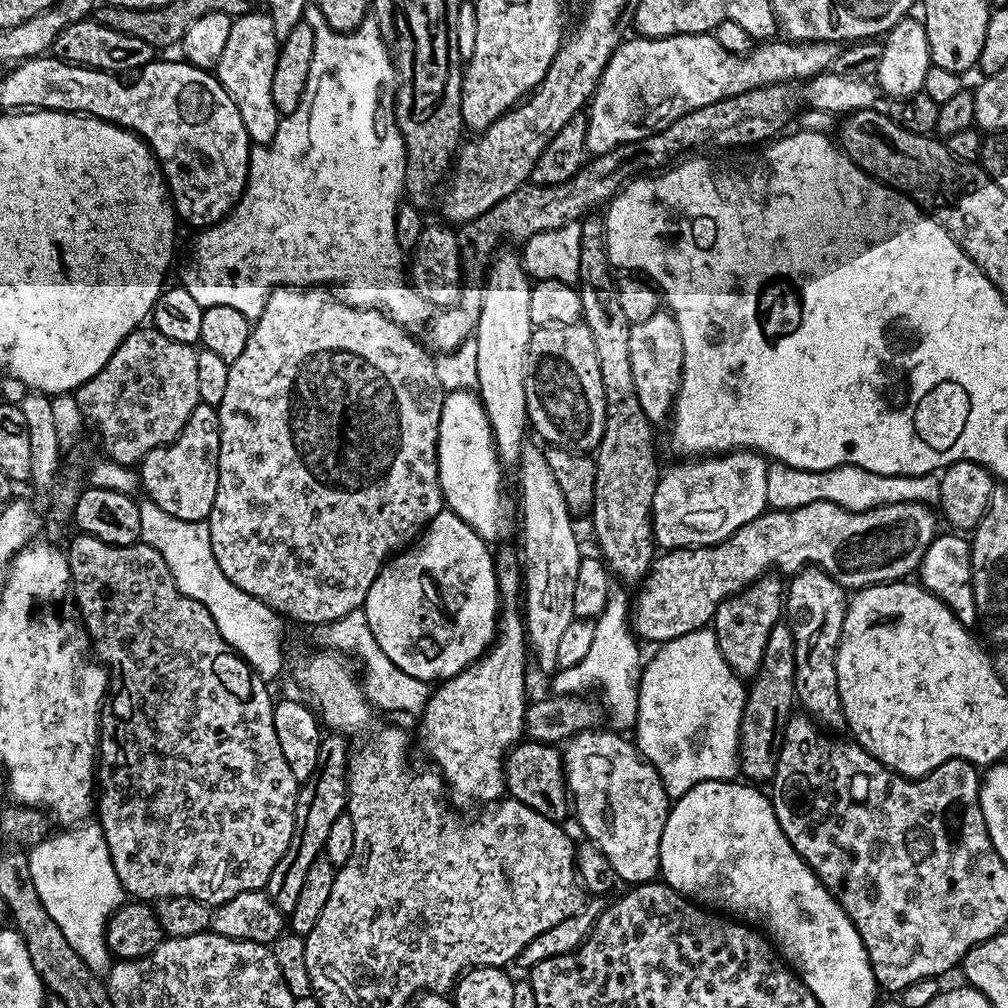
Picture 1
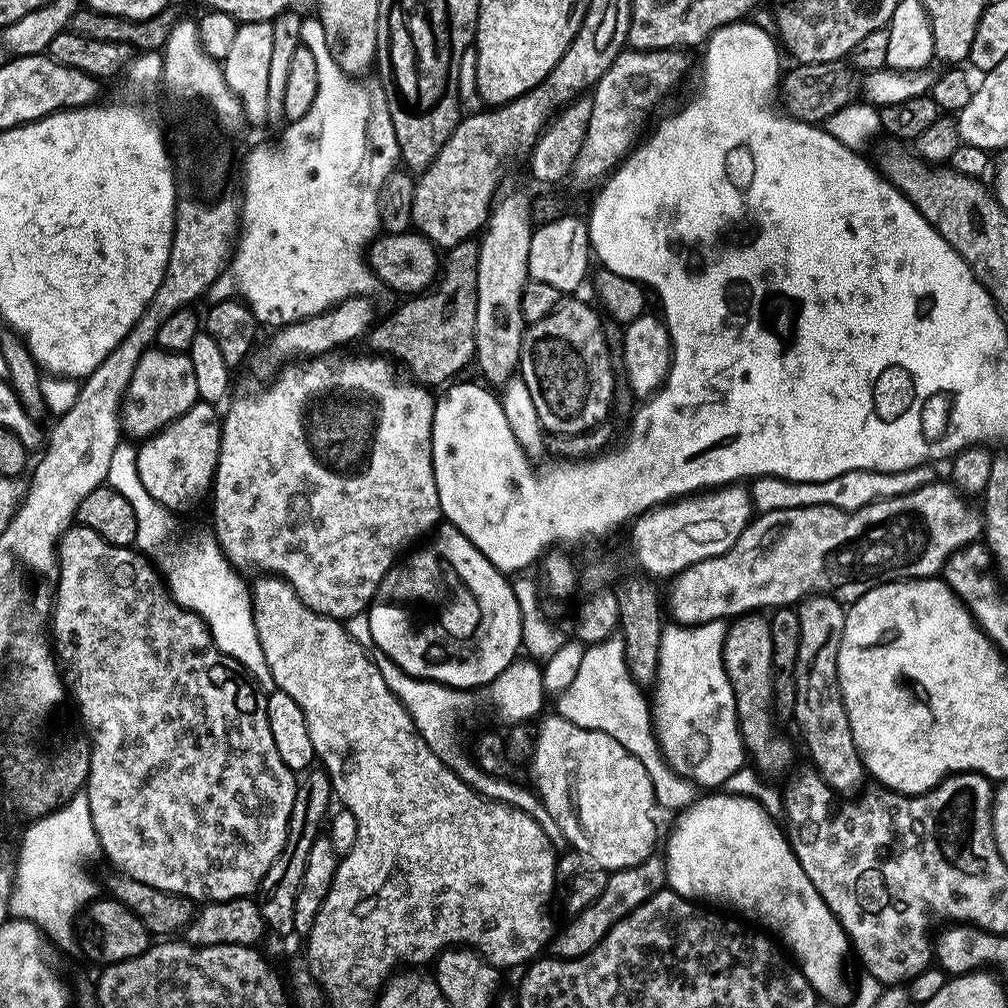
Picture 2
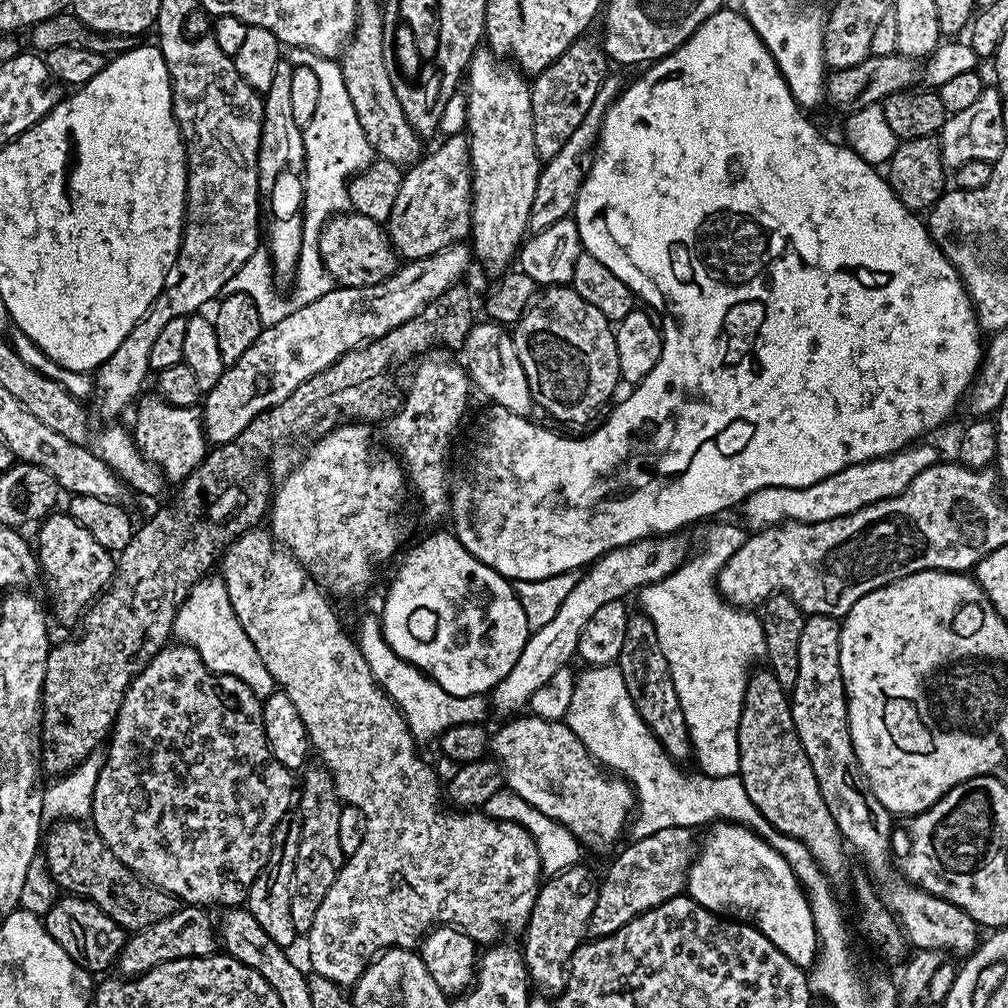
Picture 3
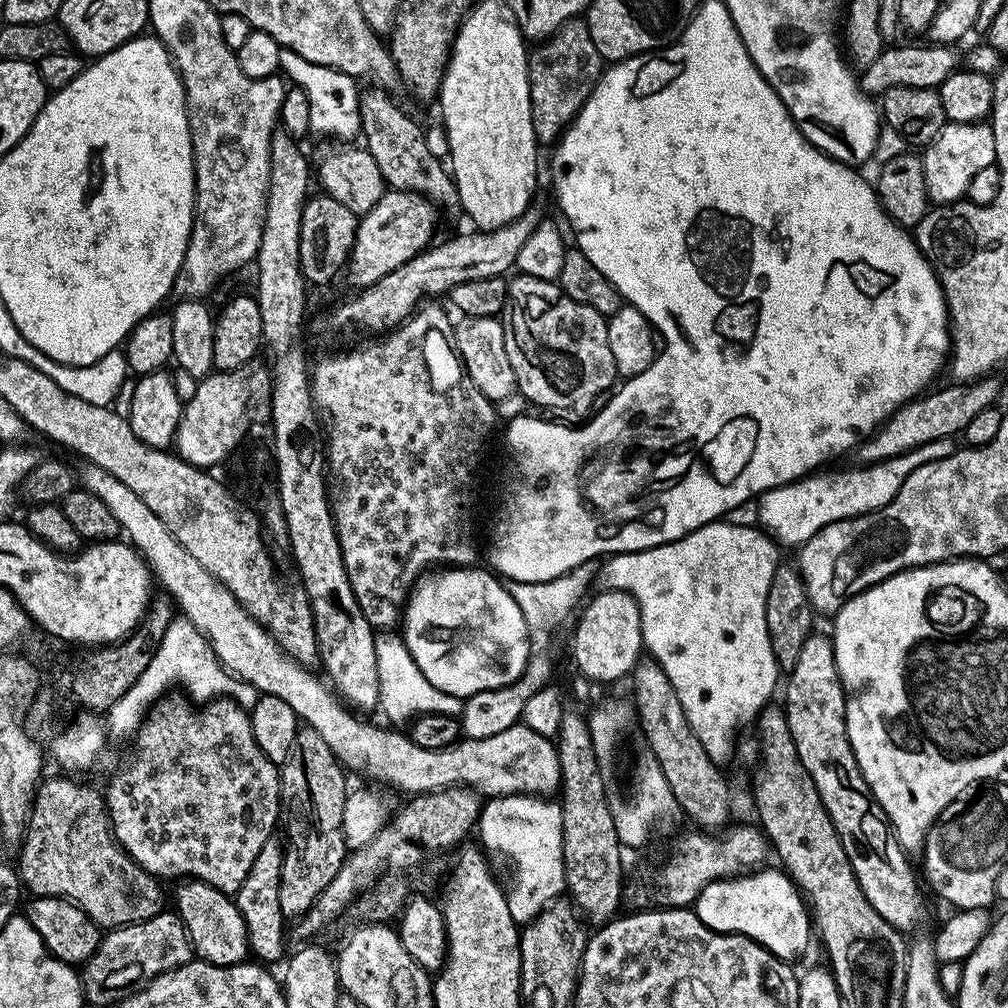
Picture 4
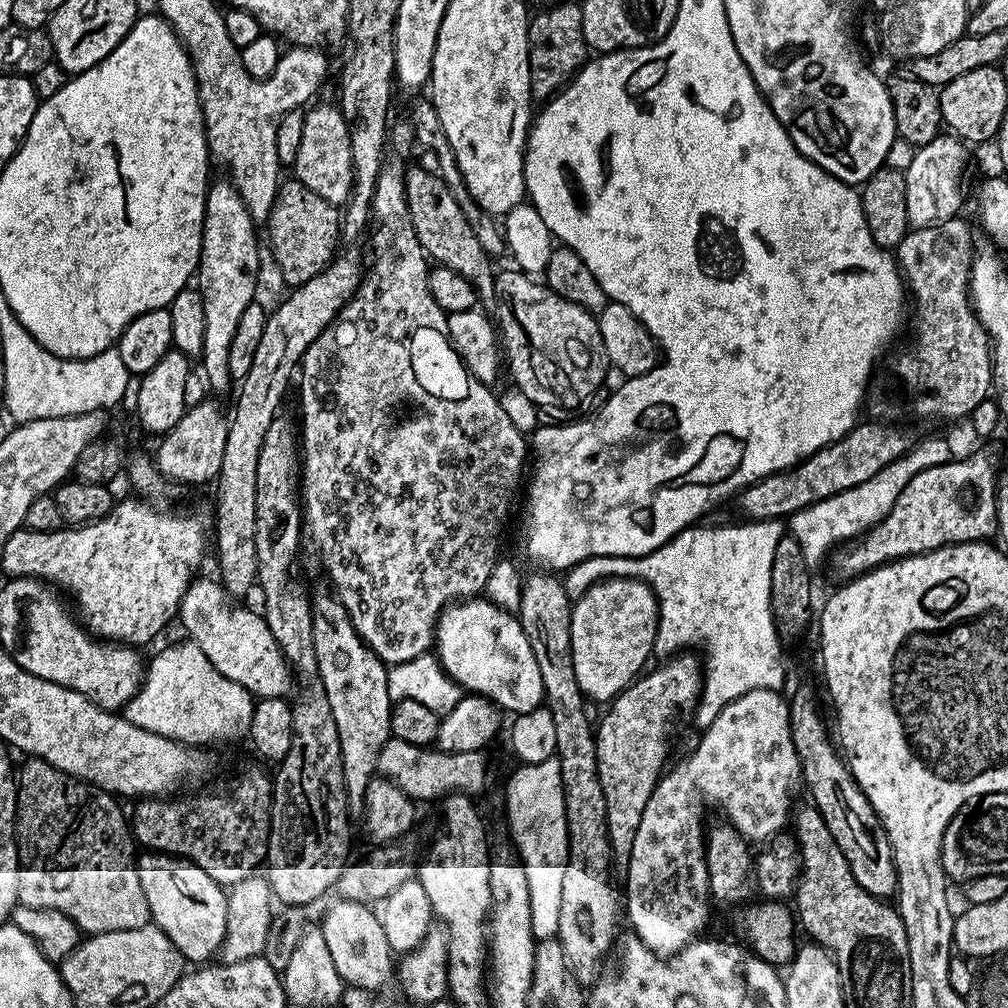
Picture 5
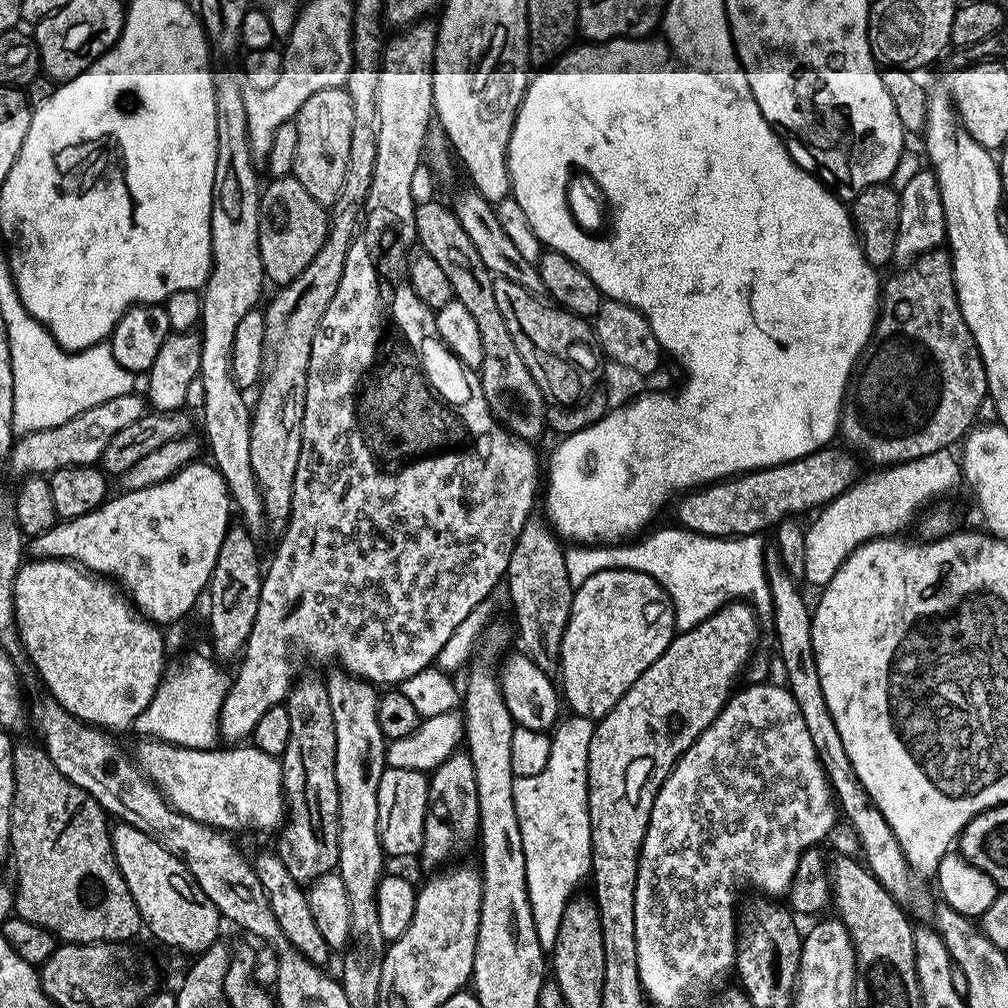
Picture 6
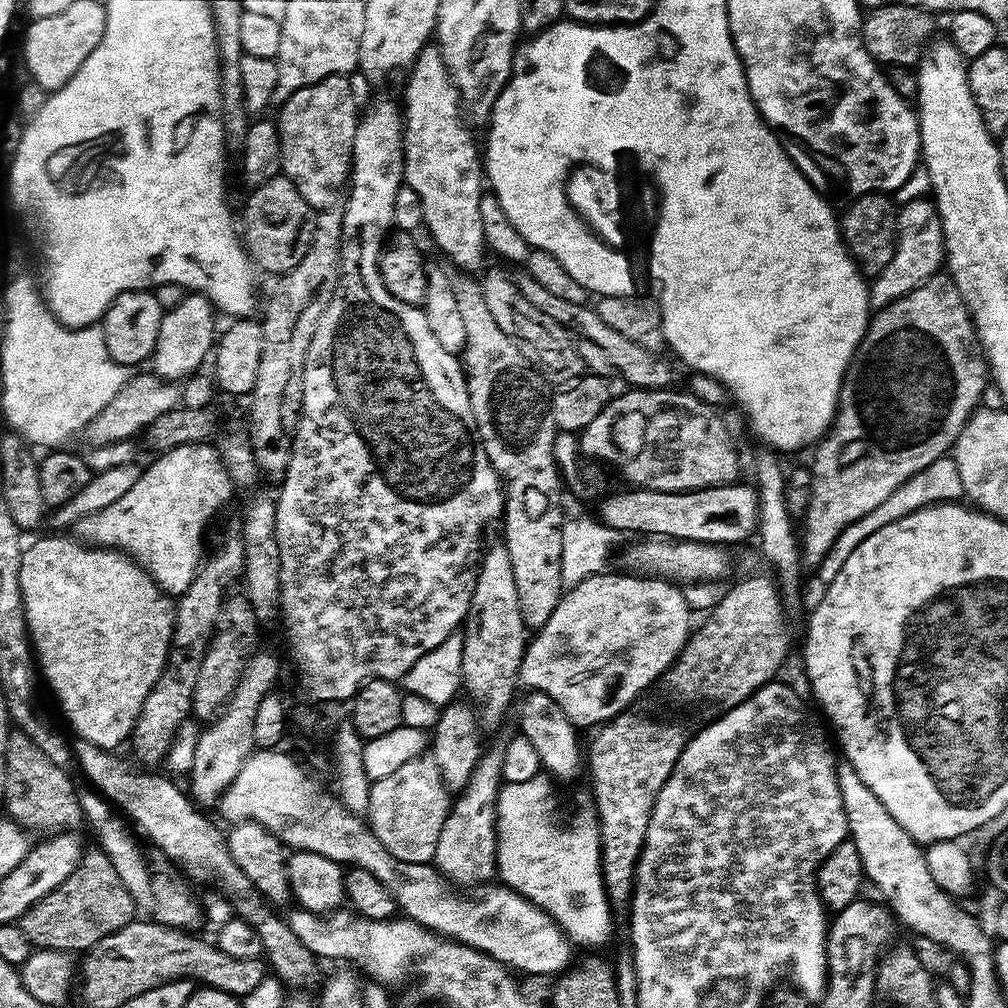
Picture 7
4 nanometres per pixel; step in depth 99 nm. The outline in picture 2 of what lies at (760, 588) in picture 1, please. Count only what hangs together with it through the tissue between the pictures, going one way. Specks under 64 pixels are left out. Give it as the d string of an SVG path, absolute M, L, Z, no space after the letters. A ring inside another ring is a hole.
M767 615L738 616L728 624L728 633L724 635L724 669L736 695L736 717L740 722L740 737L744 739L745 753L762 777L774 778L772 776L782 775L792 764L792 744L776 729L778 717L774 698L774 643L771 641L771 626Z

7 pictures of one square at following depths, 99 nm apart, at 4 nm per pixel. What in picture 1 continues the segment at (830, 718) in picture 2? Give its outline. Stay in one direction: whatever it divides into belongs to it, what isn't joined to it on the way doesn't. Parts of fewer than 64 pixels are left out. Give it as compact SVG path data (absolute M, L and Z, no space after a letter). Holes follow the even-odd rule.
M809 566L787 581L784 598L786 623L793 632L796 659L796 700L805 713L828 730L845 727L842 698L838 694L836 655L842 638L842 626L848 613L846 589L830 574Z

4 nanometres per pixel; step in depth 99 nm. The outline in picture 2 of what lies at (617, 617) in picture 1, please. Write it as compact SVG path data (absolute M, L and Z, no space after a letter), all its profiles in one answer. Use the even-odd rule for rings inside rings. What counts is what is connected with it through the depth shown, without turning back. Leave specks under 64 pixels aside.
M618 634L585 649L577 677L555 700L554 710L557 715L583 729L598 730L610 735L610 738L621 743L642 762L654 783L657 805L661 809L680 812L698 798L697 785L677 774L664 757L660 743L657 742L649 699L633 680L625 658L625 642Z

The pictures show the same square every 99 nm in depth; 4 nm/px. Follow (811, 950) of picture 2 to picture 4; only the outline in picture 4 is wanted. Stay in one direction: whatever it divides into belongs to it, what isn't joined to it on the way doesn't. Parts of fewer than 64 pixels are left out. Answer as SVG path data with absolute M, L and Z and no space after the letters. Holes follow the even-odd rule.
M761 867L747 874L735 874L720 880L711 880L701 890L694 910L698 918L715 932L737 932L748 936L780 960L796 962L808 948L810 912L805 897L791 876L783 870Z

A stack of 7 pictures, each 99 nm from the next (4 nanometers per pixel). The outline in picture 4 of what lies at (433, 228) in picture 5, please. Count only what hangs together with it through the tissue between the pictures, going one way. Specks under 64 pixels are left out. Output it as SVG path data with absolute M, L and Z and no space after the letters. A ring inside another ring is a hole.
M368 87L372 88L360 92L360 132L369 154L378 162L378 170L382 170L385 185L398 192L415 192L433 205L455 209L460 203L456 181L442 160L430 154L425 129L419 128L383 88Z

